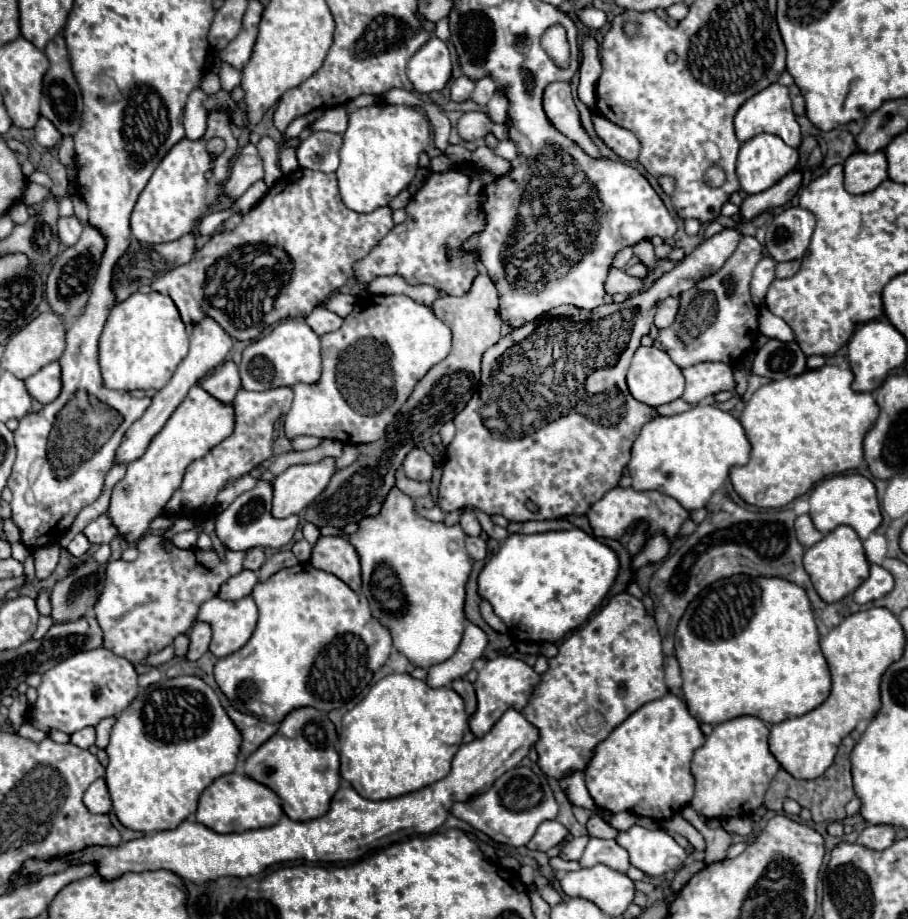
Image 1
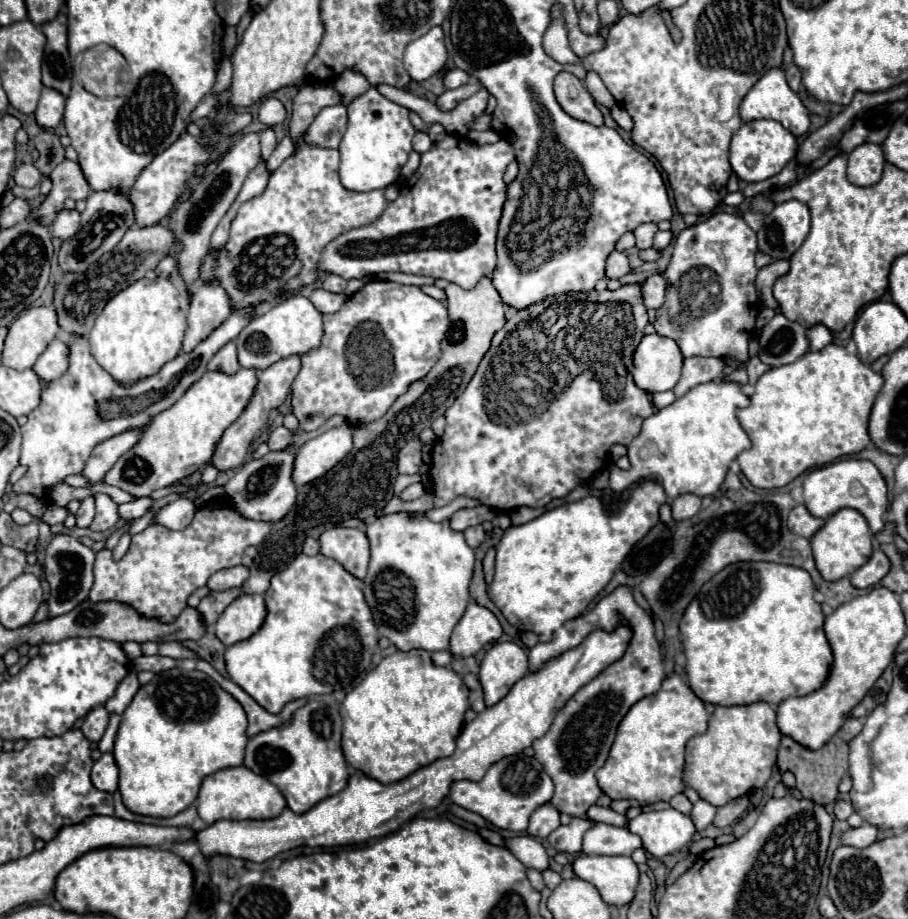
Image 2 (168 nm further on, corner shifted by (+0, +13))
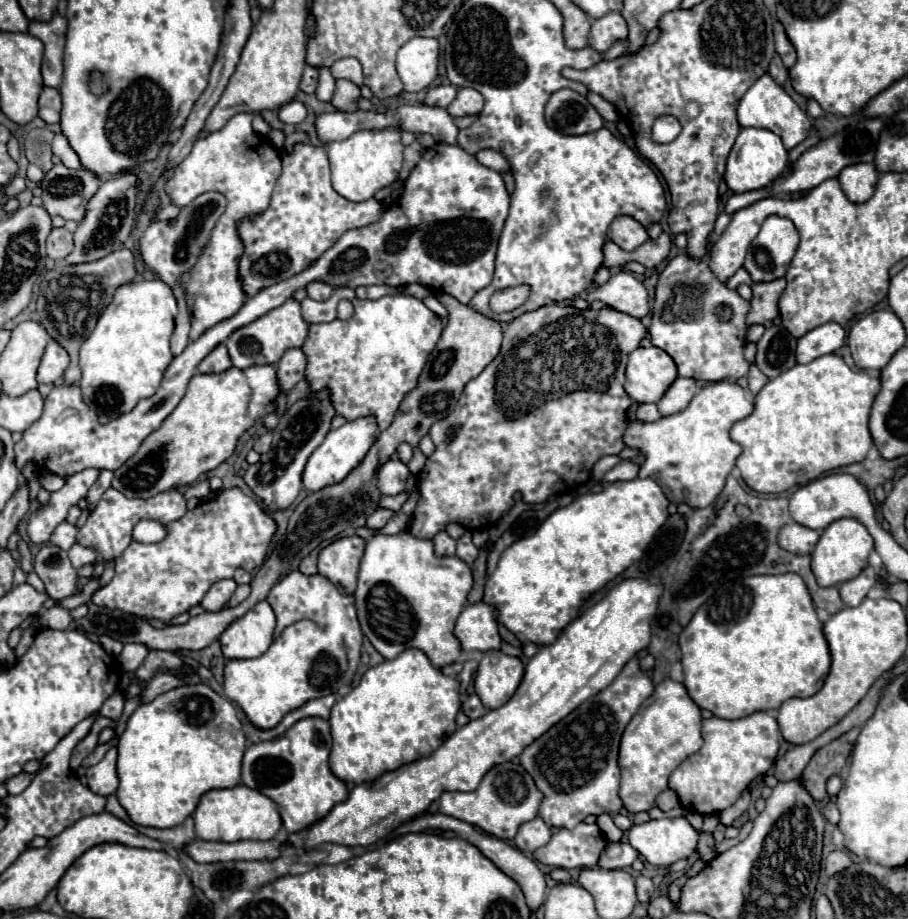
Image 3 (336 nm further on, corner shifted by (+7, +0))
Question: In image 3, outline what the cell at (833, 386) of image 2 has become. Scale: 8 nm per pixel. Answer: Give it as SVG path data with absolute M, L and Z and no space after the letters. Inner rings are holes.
M836 353L822 355L808 365L794 365L792 369L770 379L754 399L754 411L732 425L730 437L742 445L742 455L736 467L742 473L744 483L758 491L778 495L794 485L804 485L818 479L818 475L858 463L872 449L872 437L868 431L868 415L880 381L864 371L852 371L844 359Z

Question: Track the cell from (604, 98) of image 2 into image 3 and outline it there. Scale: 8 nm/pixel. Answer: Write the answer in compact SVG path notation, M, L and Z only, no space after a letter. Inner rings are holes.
M588 93L588 101L592 103L592 107L600 113L600 117L602 117L604 121L618 121L618 119L620 119L618 111L616 111L606 99L602 99L600 95L596 95L596 93Z

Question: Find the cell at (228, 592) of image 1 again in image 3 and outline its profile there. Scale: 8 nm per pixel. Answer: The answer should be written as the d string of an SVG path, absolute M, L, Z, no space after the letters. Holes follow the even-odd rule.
M234 579L218 581L218 583L212 585L212 587L208 589L208 593L204 595L202 607L204 607L206 611L220 611L222 607L226 607L226 603L228 603L230 595L234 593L234 589L236 589Z

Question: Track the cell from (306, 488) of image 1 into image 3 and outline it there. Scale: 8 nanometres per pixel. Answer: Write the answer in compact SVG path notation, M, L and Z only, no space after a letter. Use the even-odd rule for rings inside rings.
M372 417L356 419L352 423L344 423L340 429L330 431L326 435L326 439L322 441L322 445L318 445L314 449L314 453L308 457L308 463L306 463L304 473L302 473L304 489L306 491L318 491L318 489L322 489L326 485L340 483L362 461L362 457L368 453L376 433L378 433L378 427L376 427Z

